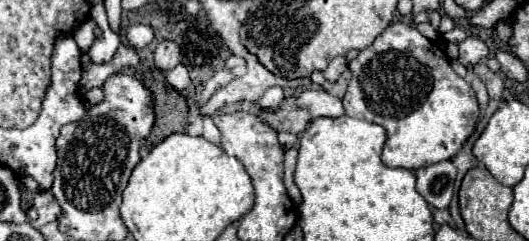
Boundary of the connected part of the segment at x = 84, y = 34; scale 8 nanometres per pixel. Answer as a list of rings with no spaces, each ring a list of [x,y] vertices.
[[[85,20],[85,22],[83,22],[79,28],[75,28],[75,32],[73,32],[75,42],[79,44],[79,48],[81,48],[83,52],[87,52],[89,46],[93,44],[93,40],[95,40],[93,30],[95,30],[95,22],[93,22],[93,20]]]

